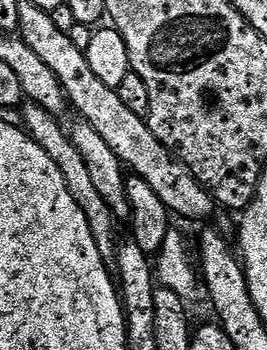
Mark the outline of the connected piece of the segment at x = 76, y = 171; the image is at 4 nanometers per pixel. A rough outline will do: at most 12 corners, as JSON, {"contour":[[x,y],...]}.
{"contour":[[26,102],[24,128],[63,174],[106,266],[115,218],[61,121]]}

